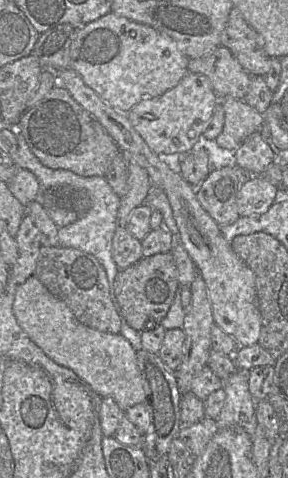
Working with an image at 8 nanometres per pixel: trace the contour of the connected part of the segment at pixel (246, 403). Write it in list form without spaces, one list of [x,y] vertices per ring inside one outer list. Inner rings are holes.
[[[237,369],[235,373],[222,381],[226,393],[224,405],[215,420],[218,428],[241,427],[252,437],[258,425],[256,400],[249,391],[250,370]]]

